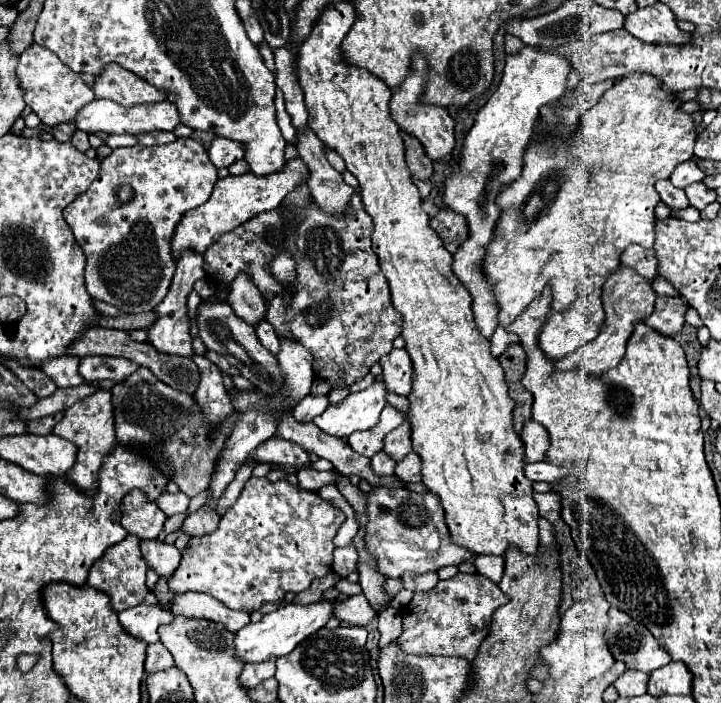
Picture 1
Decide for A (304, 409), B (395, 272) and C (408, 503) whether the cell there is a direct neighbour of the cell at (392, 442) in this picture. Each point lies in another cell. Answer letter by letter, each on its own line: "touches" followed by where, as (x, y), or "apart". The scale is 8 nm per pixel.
A: apart
B: touches (409, 433)
C: apart

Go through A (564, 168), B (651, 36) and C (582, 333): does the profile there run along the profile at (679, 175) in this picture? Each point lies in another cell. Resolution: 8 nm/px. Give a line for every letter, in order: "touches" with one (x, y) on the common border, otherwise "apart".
A: apart
B: apart
C: touches (678, 164)

